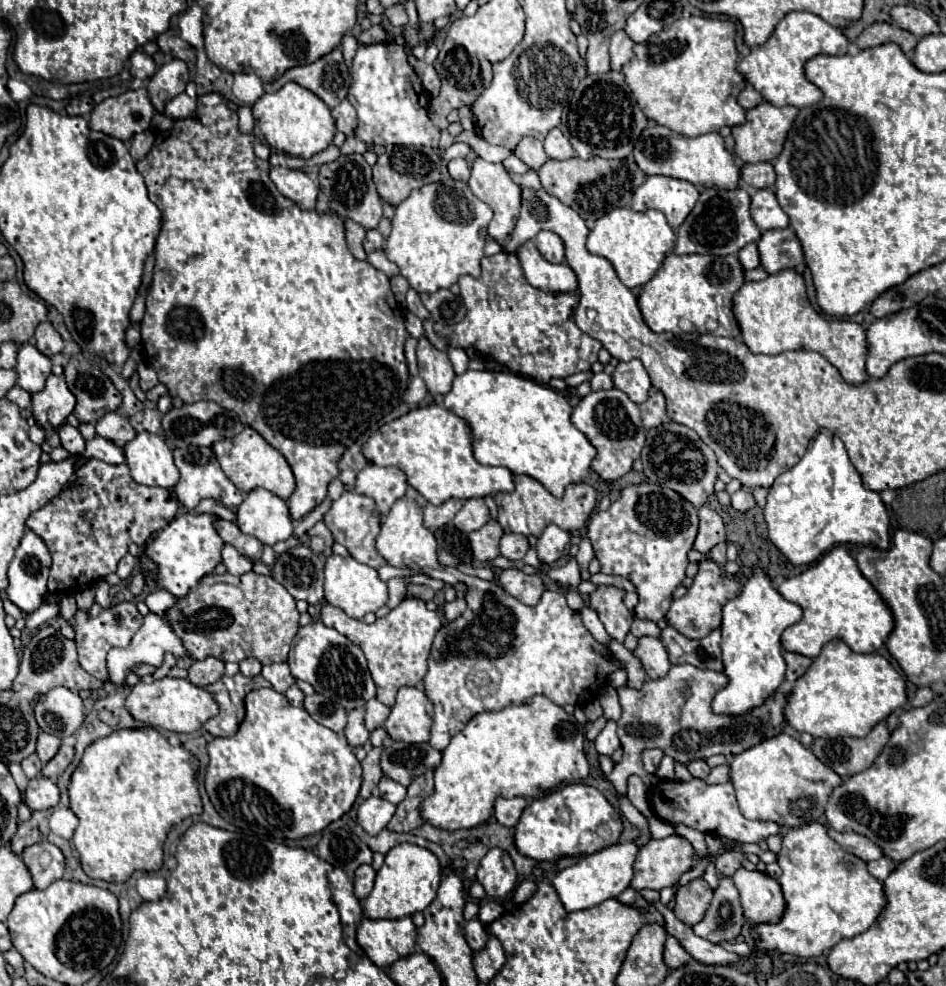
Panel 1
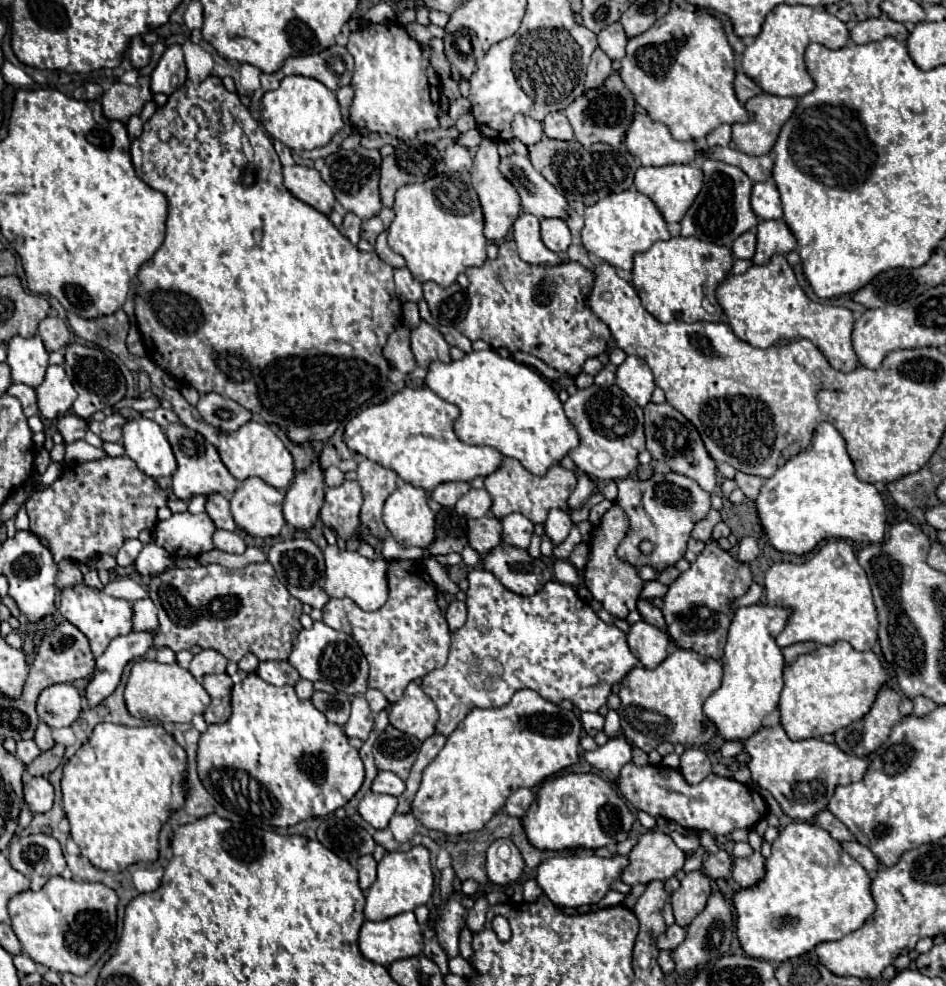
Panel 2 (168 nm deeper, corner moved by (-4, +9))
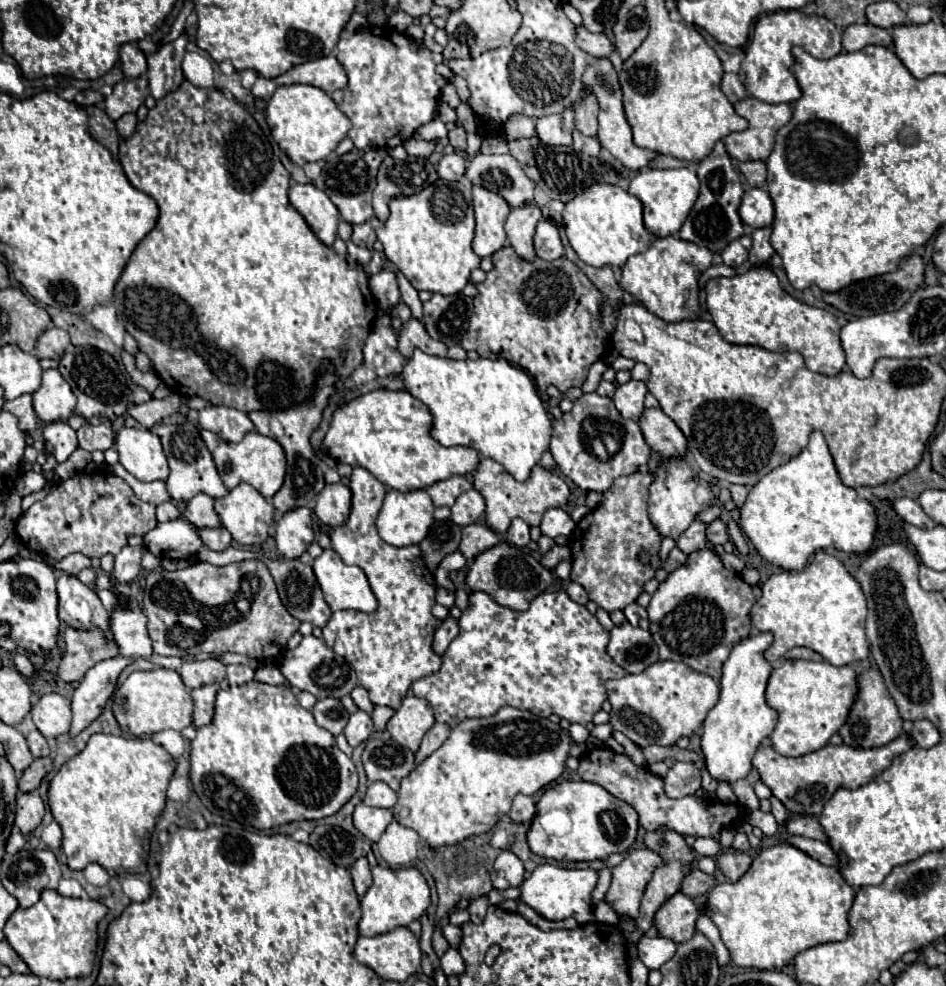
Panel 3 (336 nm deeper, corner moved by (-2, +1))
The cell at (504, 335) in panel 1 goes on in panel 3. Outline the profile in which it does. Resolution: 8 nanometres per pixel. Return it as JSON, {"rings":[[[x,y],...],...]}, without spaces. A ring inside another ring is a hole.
{"rings":[[[511,246],[501,248],[491,258],[495,268],[487,272],[485,282],[475,284],[479,290],[473,300],[475,312],[469,320],[469,330],[463,336],[461,346],[465,350],[475,350],[481,358],[503,358],[509,364],[523,368],[535,380],[539,390],[545,390],[551,384],[559,392],[565,392],[573,386],[583,386],[591,364],[601,360],[609,348],[609,338],[617,326],[615,308],[605,302],[591,280],[567,258],[553,262],[541,258],[523,260]]]}

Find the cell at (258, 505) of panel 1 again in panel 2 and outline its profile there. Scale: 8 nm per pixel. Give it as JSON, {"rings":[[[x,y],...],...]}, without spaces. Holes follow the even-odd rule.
{"rings":[[[257,476],[247,478],[235,490],[231,514],[237,526],[255,538],[277,536],[287,526],[283,518],[283,494]]]}

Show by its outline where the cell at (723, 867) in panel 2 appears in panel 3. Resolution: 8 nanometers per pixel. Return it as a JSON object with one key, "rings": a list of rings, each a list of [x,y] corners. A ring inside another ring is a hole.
{"rings":[[[693,868],[681,882],[681,892],[689,898],[695,898],[699,894],[707,894],[715,886],[715,876],[703,874],[701,870]]]}

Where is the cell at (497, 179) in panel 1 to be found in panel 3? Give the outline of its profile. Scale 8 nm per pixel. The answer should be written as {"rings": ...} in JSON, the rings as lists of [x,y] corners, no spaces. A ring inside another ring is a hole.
{"rings":[[[473,186],[473,208],[475,208],[475,238],[473,252],[479,258],[489,258],[505,246],[505,220],[511,206],[497,196],[495,192],[485,190],[483,186]]]}

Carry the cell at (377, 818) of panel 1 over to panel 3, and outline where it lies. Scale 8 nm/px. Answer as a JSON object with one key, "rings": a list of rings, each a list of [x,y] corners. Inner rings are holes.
{"rings":[[[357,804],[353,812],[353,824],[355,828],[369,838],[371,842],[377,842],[379,836],[385,832],[389,822],[393,820],[391,812],[385,808],[371,808],[365,804]]]}

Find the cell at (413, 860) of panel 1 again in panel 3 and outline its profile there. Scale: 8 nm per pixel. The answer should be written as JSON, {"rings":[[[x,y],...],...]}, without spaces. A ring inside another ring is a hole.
{"rings":[[[373,868],[373,884],[367,894],[361,898],[361,936],[379,936],[391,932],[399,926],[409,926],[413,920],[419,920],[429,906],[429,886],[417,868]]]}

